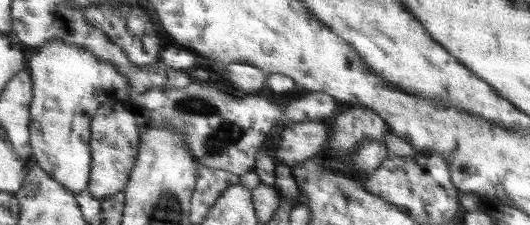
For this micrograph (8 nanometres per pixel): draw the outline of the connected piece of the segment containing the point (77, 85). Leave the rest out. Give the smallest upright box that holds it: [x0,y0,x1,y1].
[28,39,132,197]

